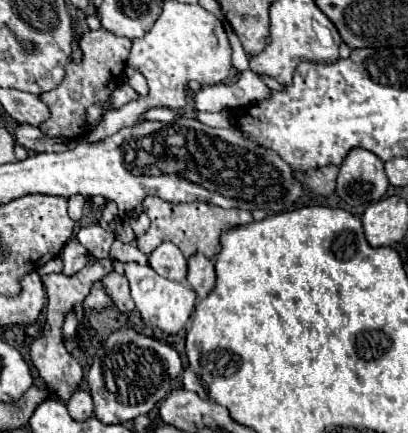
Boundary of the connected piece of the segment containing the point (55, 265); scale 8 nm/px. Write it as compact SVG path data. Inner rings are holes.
M53 257L51 261L47 261L41 269L37 269L37 273L41 275L41 277L45 277L45 275L49 275L49 273L61 273L63 271L63 261L59 259L59 257Z

